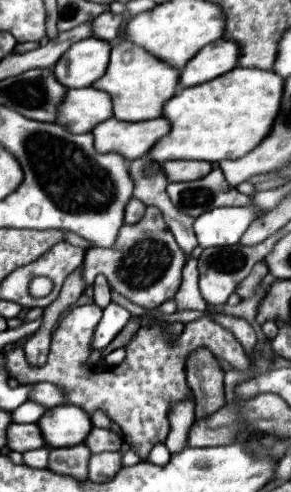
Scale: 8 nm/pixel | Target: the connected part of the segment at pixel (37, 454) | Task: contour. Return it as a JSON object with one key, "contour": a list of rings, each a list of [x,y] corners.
{"contour":[[[34,449],[34,451],[26,451],[24,453],[24,461],[28,467],[34,469],[48,469],[48,449]]]}

